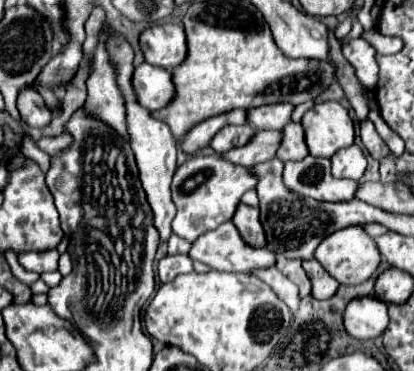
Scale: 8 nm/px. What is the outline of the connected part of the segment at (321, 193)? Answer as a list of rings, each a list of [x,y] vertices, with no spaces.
[[[308,156],[302,162],[284,164],[284,182],[290,190],[306,194],[314,200],[344,202],[352,200],[358,188],[356,180],[334,178],[332,162],[328,158]]]

